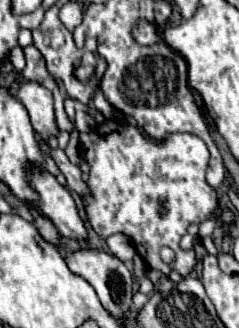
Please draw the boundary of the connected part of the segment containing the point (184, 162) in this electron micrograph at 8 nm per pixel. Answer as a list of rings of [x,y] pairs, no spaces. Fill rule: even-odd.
[[[105,121],[101,127],[89,133],[81,133],[79,141],[81,141],[83,155],[91,165],[87,183],[89,183],[89,189],[93,191],[93,203],[85,203],[85,207],[87,207],[87,217],[93,231],[101,239],[107,239],[113,233],[123,233],[133,241],[135,251],[147,261],[147,267],[157,269],[165,275],[169,275],[171,269],[177,269],[181,275],[187,275],[195,267],[195,253],[183,251],[179,247],[179,241],[191,223],[201,223],[219,211],[217,193],[205,181],[205,171],[209,161],[209,151],[205,143],[197,139],[197,135],[173,133],[165,139],[163,145],[155,145],[151,139],[145,139],[143,131],[139,131],[137,127],[117,123],[117,121]],[[163,245],[175,251],[173,263],[161,261],[159,249]]]

